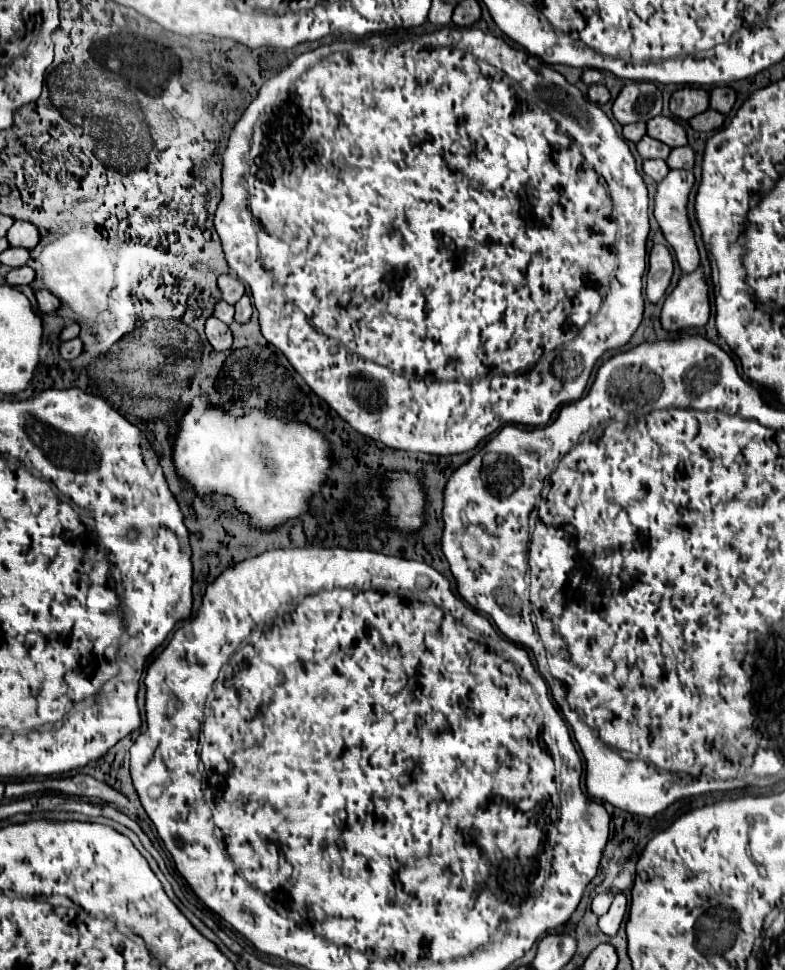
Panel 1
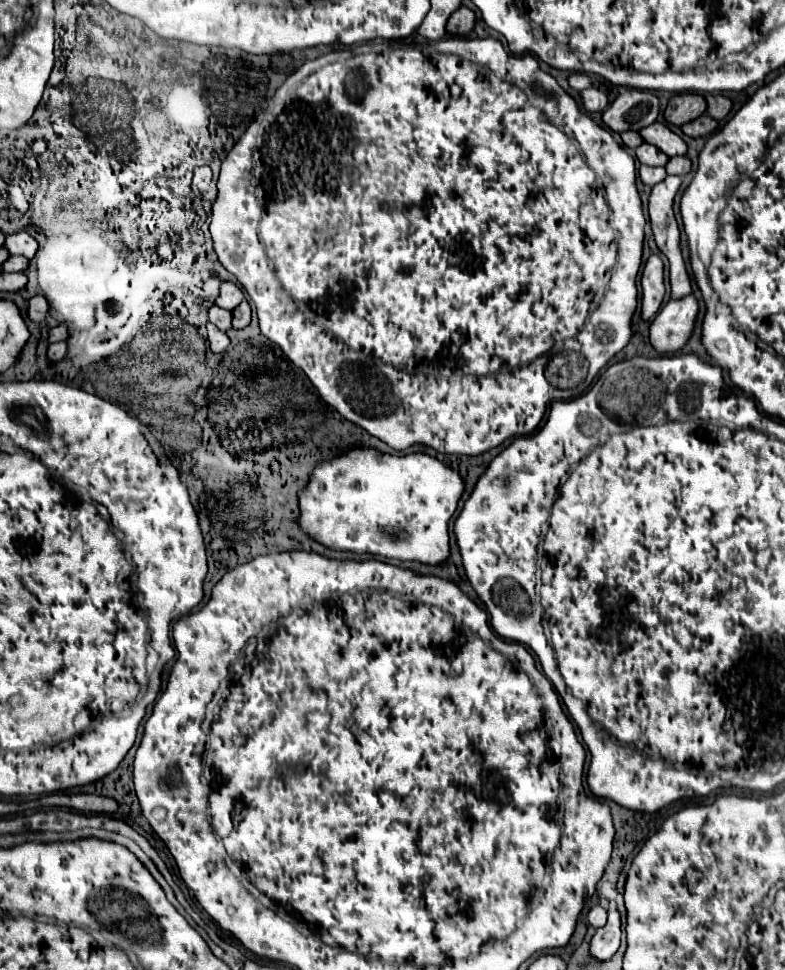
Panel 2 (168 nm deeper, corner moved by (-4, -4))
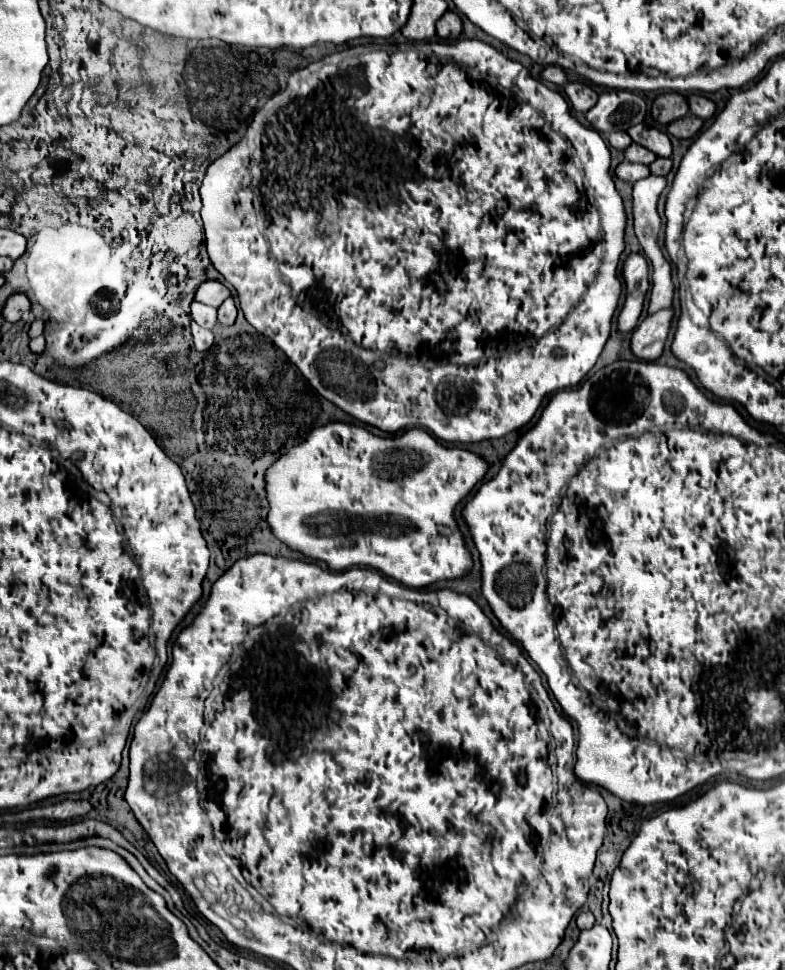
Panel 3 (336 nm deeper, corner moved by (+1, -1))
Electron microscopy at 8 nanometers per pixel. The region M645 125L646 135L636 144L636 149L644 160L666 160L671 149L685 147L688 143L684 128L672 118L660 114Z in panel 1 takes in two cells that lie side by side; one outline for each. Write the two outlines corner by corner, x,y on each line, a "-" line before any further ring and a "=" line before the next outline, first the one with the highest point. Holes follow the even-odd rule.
662,114
650,119
646,124
646,135
668,145
671,149
685,147
688,143
684,128
672,118
=
644,135
638,144
636,144
636,149
640,153
642,159
662,159
666,160
668,154
670,154
671,147
666,144
662,144
656,139
652,139
649,135

